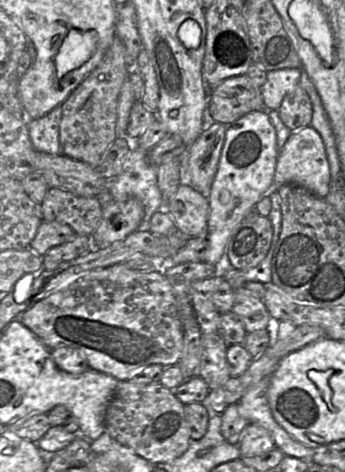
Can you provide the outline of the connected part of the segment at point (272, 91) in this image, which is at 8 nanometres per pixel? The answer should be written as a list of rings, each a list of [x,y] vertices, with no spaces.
[[[285,68],[267,71],[265,83],[260,88],[264,109],[278,110],[284,97],[299,86],[301,79],[299,68]]]

